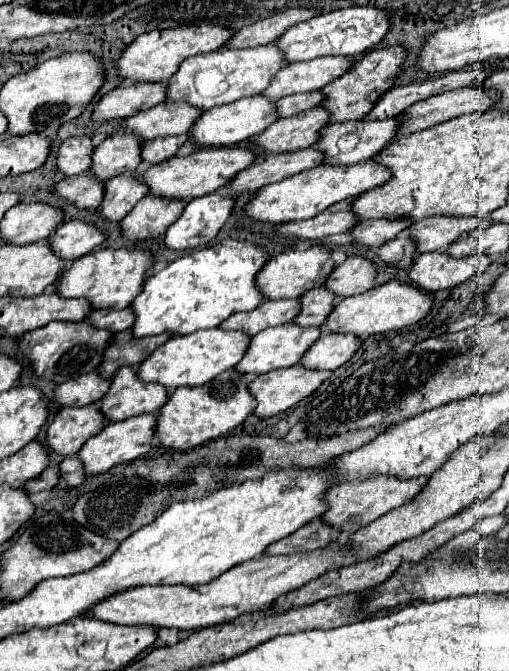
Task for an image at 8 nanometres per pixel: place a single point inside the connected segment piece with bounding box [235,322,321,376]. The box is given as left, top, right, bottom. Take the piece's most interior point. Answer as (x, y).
(282, 346)

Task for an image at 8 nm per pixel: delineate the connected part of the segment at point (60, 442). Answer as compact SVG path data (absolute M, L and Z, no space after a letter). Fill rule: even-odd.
M97 404L83 408L61 408L47 430L47 444L53 452L71 456L81 450L85 440L97 436L105 426Z

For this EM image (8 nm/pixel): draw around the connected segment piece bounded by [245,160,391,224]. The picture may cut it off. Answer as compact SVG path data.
M367 160L367 162L359 162L359 164L351 164L351 166L325 166L323 164L323 166L309 168L301 174L289 176L281 182L261 188L259 194L247 204L245 212L253 220L275 222L275 224L305 220L305 218L317 216L319 212L323 212L325 208L329 208L335 202L341 202L347 198L357 198L359 194L381 186L389 178L391 178L391 170L387 166L381 166L375 160Z

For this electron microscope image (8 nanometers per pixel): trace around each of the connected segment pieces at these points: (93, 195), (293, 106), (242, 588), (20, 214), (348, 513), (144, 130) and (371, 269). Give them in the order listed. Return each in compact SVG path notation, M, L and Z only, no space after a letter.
M91 174L71 176L61 180L55 186L57 194L61 198L67 198L69 202L75 202L79 208L99 208L105 196L105 184L99 178L93 178Z
M313 90L313 92L303 92L303 94L293 94L293 96L285 96L277 102L277 110L281 118L311 110L315 106L319 106L325 100L325 94L321 90Z
M339 542L329 544L327 548L313 552L299 552L287 556L261 556L249 562L241 562L217 576L205 586L137 586L133 590L121 590L105 602L97 602L93 610L87 610L85 616L113 624L153 624L161 628L177 630L199 630L209 628L219 622L233 620L245 612L267 610L275 598L287 594L289 590L301 588L313 578L319 578L331 568L343 566L351 558L351 552Z
M17 204L1 220L1 234L11 244L31 244L47 240L63 222L63 210L51 204Z
M371 476L359 482L343 482L339 486L333 486L325 498L329 502L329 510L321 516L327 524L339 528L341 532L355 532L361 526L367 526L369 522L377 520L379 516L387 514L393 508L403 506L405 502L413 500L427 484L427 476L419 478L393 478L393 476Z
M161 102L149 110L143 110L125 120L123 130L137 134L141 140L153 140L157 136L179 136L193 128L193 122L205 110L193 110L187 102Z
M351 256L331 272L325 286L337 296L345 298L373 288L375 278L377 278L377 266L371 260L363 256Z

